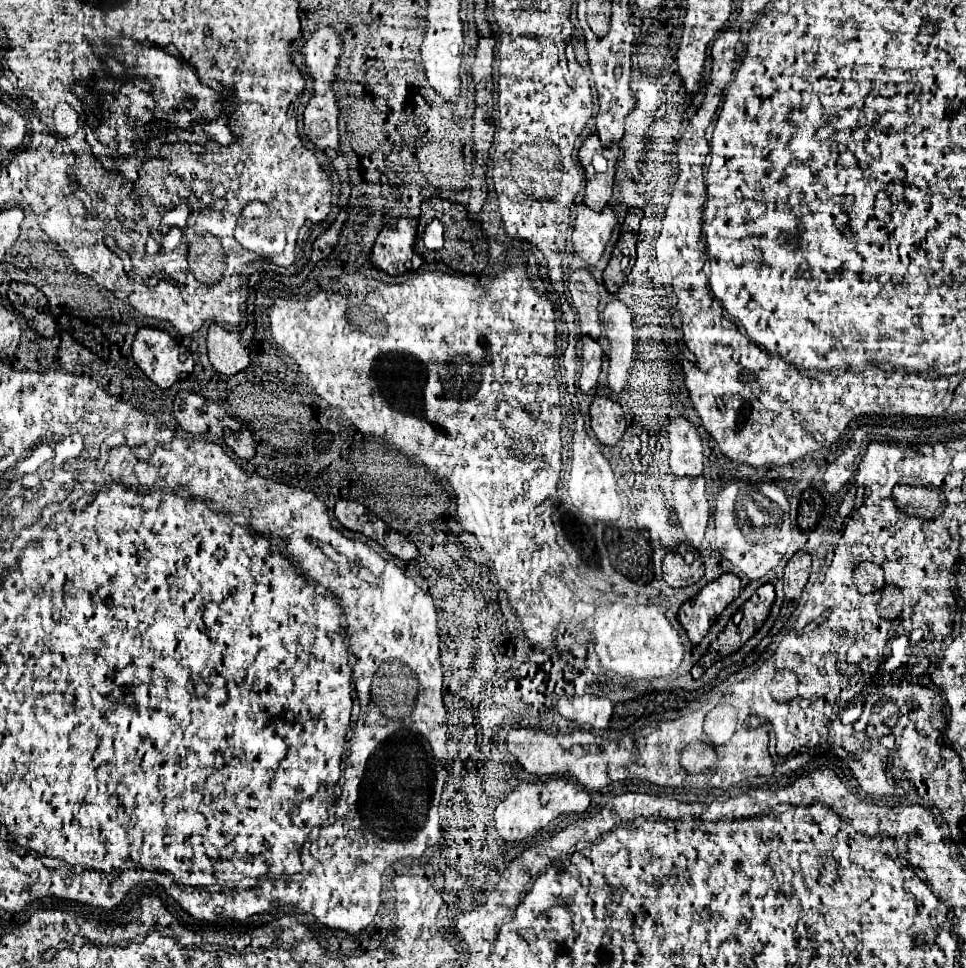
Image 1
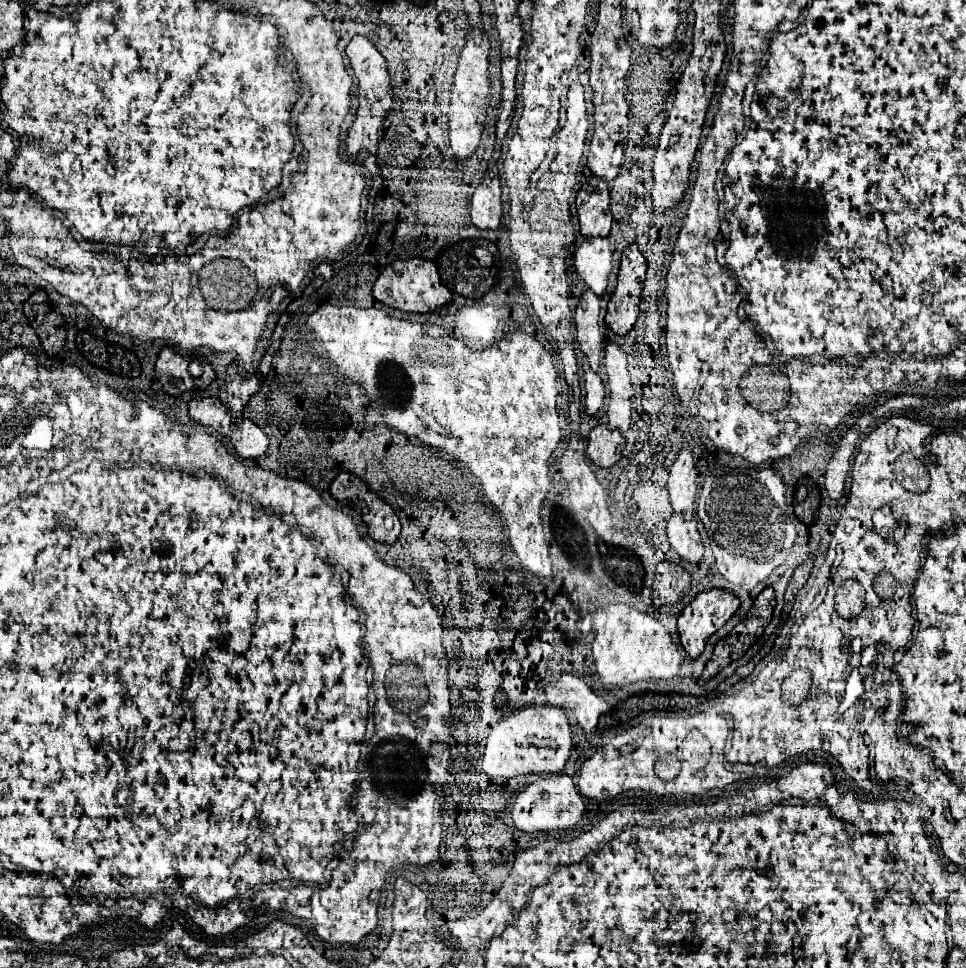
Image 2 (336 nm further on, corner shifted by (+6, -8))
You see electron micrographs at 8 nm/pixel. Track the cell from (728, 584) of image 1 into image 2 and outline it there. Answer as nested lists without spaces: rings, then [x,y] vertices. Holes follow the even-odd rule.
[[[710,589],[696,595],[696,599],[680,613],[678,633],[686,653],[696,659],[712,633],[716,633],[740,607],[740,601],[724,591]]]

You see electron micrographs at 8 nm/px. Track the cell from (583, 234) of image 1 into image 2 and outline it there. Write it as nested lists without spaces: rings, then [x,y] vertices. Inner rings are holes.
[[[606,237],[584,239],[584,243],[574,253],[576,273],[584,283],[598,295],[604,293],[606,281],[612,269],[612,251]]]

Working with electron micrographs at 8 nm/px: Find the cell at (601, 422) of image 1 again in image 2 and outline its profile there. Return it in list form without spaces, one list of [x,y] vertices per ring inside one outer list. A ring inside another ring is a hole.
[[[596,425],[588,435],[588,455],[598,467],[610,467],[620,459],[624,451],[624,437],[616,429],[608,429],[608,425]]]

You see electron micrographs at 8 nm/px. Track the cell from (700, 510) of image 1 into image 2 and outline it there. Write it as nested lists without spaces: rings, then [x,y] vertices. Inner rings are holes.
[[[674,513],[668,519],[668,543],[684,561],[696,563],[704,555],[704,545],[696,529],[696,521],[686,521],[684,517],[680,517],[680,513]]]

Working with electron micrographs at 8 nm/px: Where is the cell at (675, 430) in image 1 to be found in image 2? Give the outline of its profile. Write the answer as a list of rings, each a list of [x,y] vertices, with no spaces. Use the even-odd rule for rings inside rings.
[[[682,447],[674,459],[674,463],[668,467],[668,501],[674,509],[674,513],[682,515],[694,515],[694,501],[696,501],[696,467],[694,467],[694,455],[690,447]]]

